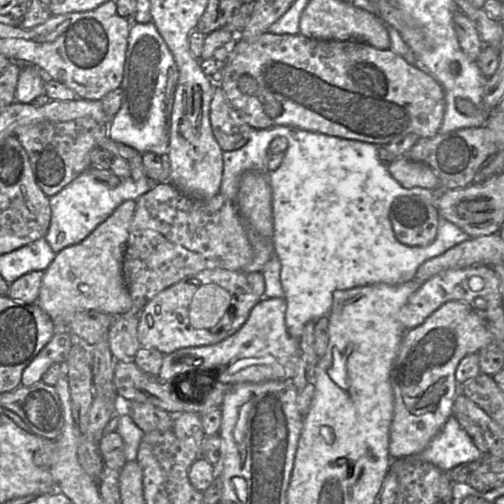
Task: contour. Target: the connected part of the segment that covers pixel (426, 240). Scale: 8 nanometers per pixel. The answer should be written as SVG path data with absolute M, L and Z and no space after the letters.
M417 195L398 197L389 216L395 237L408 246L427 246L433 242L441 217L436 201Z

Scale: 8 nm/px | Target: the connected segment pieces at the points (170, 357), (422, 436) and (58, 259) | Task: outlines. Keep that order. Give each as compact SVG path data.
M262 297L243 326L228 338L216 344L181 348L164 355L158 379L177 387L196 374L206 374L228 385L292 379L300 347L298 339L287 331L286 308L284 298Z
M461 301L444 303L421 325L406 331L391 371L394 411L388 449L392 460L417 456L441 431L460 392L455 379L459 362L493 341L484 320Z
M135 200L124 201L84 240L56 253L44 271L36 303L49 315L57 329L67 330L72 317L81 311L99 311L112 316L134 312L122 266L135 207Z

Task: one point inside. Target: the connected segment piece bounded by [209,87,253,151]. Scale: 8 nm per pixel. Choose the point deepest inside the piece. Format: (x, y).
(230, 130)

